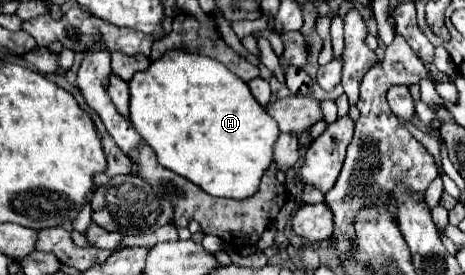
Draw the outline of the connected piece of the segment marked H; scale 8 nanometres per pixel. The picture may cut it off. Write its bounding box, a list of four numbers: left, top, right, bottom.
[129,50,279,200]

